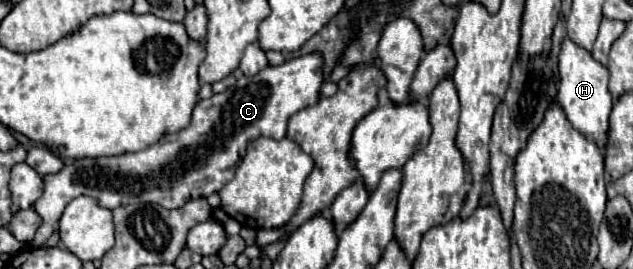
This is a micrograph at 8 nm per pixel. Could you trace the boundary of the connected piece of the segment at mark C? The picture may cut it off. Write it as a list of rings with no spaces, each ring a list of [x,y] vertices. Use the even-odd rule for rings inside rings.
[[[314,51],[308,55],[288,59],[276,67],[268,65],[266,69],[258,71],[252,77],[238,75],[238,81],[232,87],[228,87],[224,93],[212,95],[210,99],[202,99],[196,103],[196,107],[192,111],[192,121],[186,129],[168,133],[158,143],[154,143],[142,151],[136,151],[136,153],[124,153],[124,155],[116,155],[116,157],[80,159],[70,165],[64,165],[58,173],[44,175],[44,193],[34,203],[34,211],[42,217],[42,225],[38,227],[36,237],[34,237],[34,245],[40,247],[48,241],[48,237],[54,231],[54,225],[62,217],[64,207],[74,197],[80,197],[80,195],[88,195],[88,197],[96,199],[98,205],[102,205],[106,209],[116,209],[120,205],[130,205],[130,203],[140,203],[140,201],[142,203],[158,203],[166,209],[176,209],[176,207],[182,207],[184,203],[188,203],[190,199],[208,197],[208,195],[220,191],[234,177],[234,167],[246,153],[248,139],[256,139],[256,137],[282,139],[286,135],[288,119],[296,111],[300,111],[308,105],[314,105],[320,99],[320,87],[324,81],[322,67],[324,67],[322,53]]]

